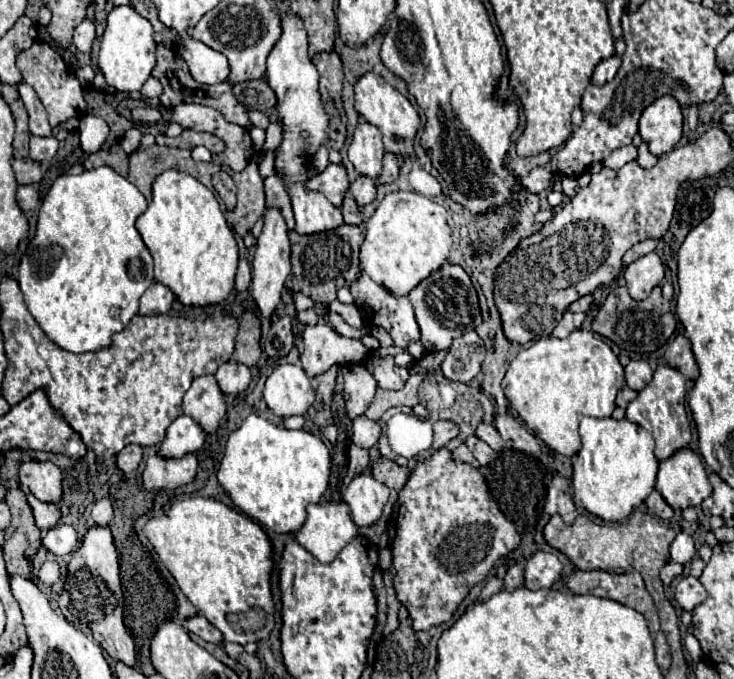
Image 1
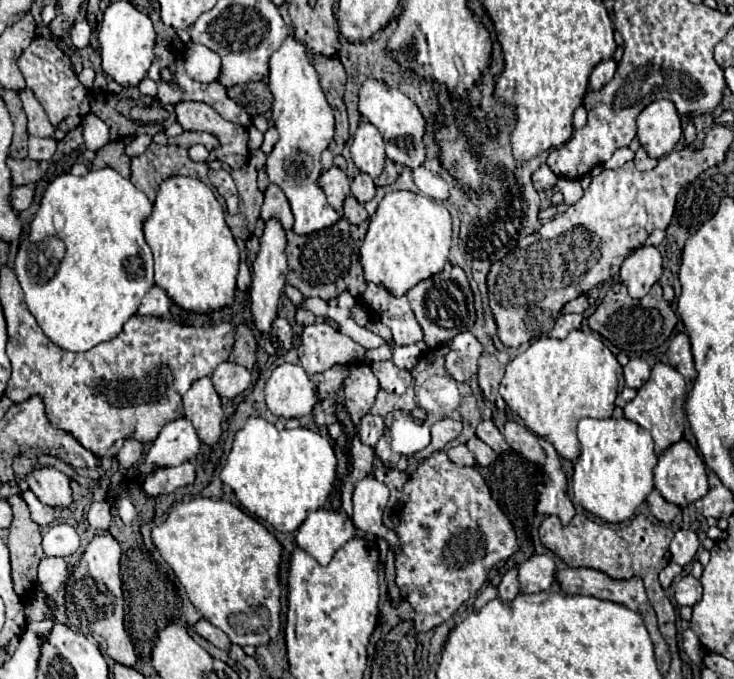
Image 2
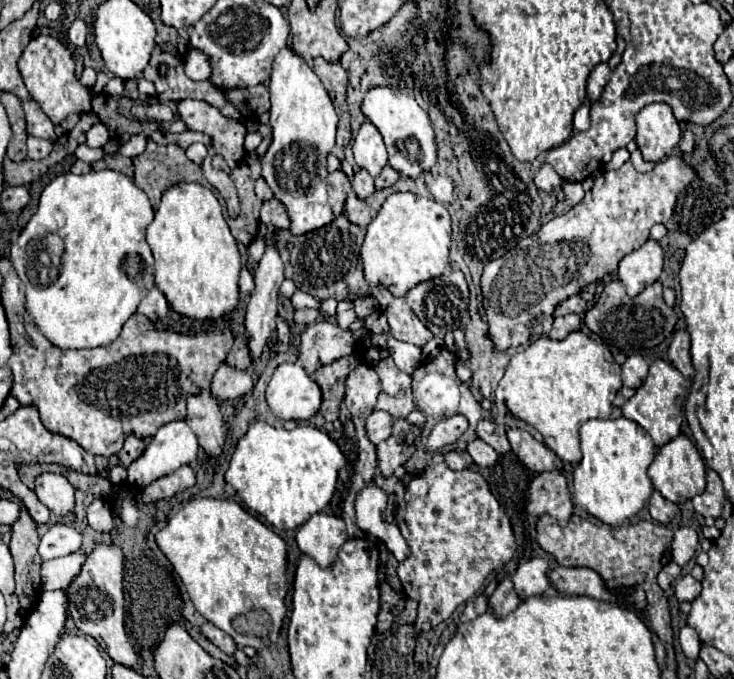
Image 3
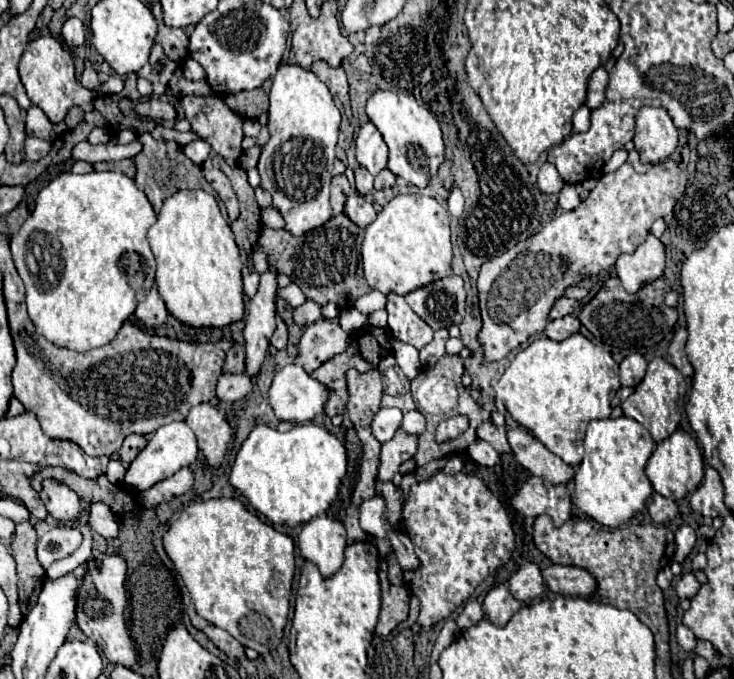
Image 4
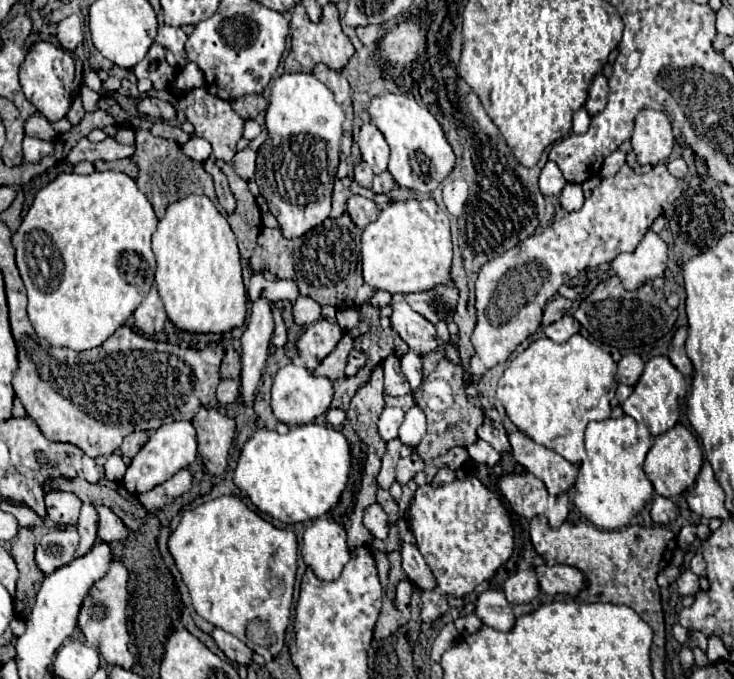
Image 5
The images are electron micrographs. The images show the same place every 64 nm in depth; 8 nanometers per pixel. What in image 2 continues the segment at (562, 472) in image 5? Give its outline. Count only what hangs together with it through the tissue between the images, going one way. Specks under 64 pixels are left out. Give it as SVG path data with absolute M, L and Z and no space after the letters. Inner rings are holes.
M506 422L502 426L502 434L514 452L518 452L520 456L524 456L526 460L530 460L538 466L544 466L546 452L542 450L536 436L528 428L524 428L522 424L516 424L516 422Z

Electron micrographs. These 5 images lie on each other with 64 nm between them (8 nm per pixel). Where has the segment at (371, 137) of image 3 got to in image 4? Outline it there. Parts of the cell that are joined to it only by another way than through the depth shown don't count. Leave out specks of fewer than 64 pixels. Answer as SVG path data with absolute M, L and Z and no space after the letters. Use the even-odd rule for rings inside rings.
M366 122L356 138L356 158L358 162L376 176L380 170L384 170L388 162L388 146L384 144L382 134L372 122Z

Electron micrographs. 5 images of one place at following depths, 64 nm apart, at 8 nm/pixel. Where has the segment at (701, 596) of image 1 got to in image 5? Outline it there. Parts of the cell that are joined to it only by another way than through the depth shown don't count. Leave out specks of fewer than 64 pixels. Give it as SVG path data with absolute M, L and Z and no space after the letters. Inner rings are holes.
M684 570L682 574L680 574L680 578L678 578L678 592L682 594L682 596L688 596L688 594L696 594L700 590L700 586L698 586L698 576L694 574L694 572L690 572L690 570Z

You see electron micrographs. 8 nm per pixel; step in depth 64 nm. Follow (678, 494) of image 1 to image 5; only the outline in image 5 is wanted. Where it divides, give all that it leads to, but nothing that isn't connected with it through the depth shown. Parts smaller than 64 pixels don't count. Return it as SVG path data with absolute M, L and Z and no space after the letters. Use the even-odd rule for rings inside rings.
M676 424L668 432L654 438L654 444L652 444L652 448L646 456L646 462L644 462L644 472L646 472L648 480L652 482L654 490L660 496L670 498L670 496L682 494L694 486L700 466L702 466L702 448L700 448L696 436L686 426Z

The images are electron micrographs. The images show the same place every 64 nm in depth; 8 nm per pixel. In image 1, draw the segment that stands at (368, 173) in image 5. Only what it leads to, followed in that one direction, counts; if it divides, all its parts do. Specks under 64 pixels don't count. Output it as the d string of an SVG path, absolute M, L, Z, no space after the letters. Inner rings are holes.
M358 176L350 184L350 192L352 192L354 200L358 202L358 206L364 208L366 204L370 204L376 198L376 184L368 176Z

